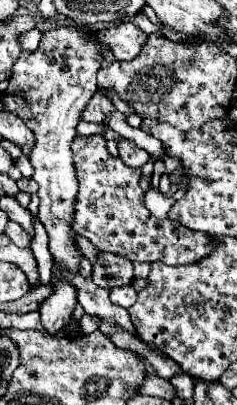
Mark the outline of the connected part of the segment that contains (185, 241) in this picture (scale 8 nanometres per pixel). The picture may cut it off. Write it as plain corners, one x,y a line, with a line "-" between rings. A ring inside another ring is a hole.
79,135
73,141
73,155
79,179
73,227
99,251
109,251
129,261
161,261
165,265
189,265
209,255
213,245
205,233
177,225
173,227
169,219
159,221
149,213
143,205
143,189
139,187
141,169
131,169
119,157
113,157
105,147
103,135

